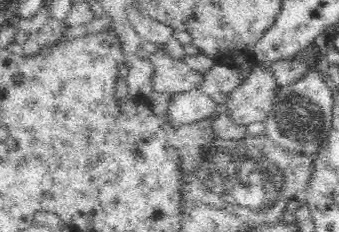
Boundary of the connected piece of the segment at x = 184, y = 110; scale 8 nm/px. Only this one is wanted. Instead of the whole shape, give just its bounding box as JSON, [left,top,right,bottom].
[167,89,220,125]

